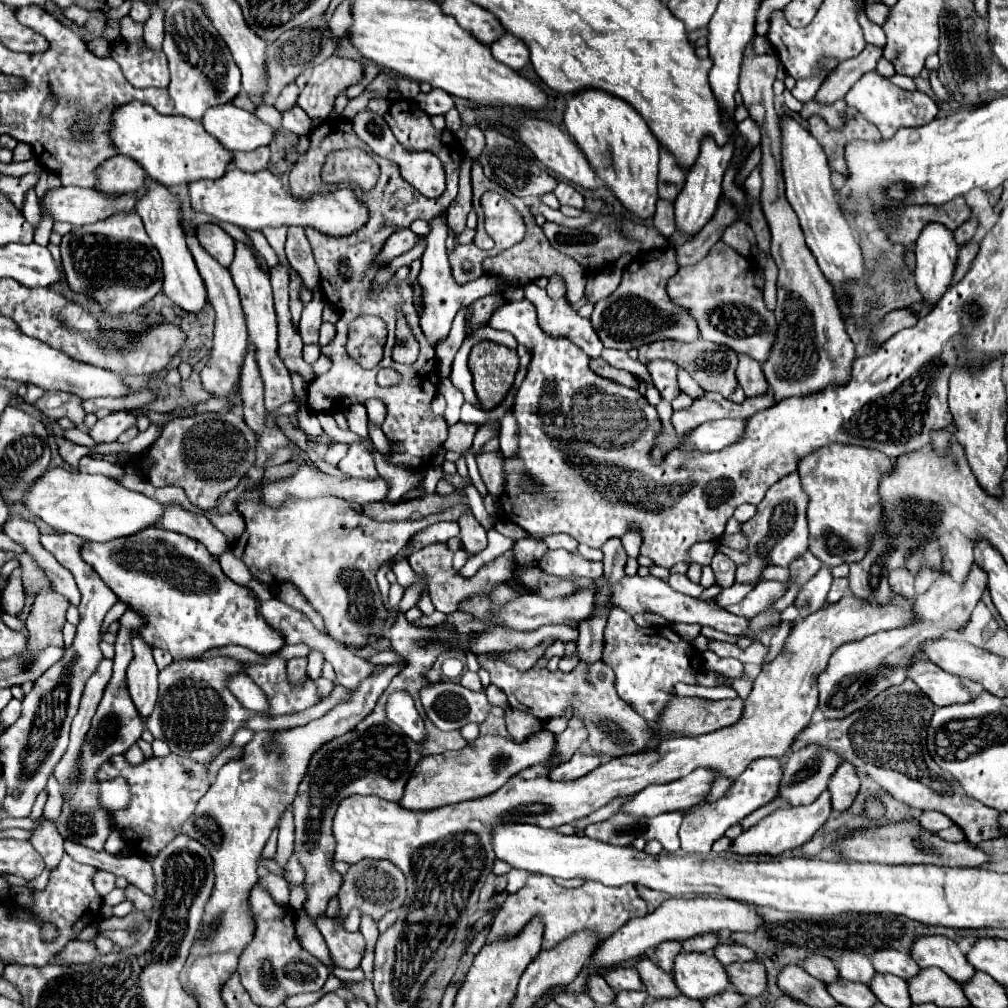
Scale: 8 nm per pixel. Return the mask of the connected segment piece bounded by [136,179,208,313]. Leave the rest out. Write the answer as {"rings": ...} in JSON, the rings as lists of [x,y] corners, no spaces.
{"rings":[[[148,179],[144,185],[144,195],[136,203],[136,213],[142,217],[148,237],[152,239],[154,247],[160,251],[162,267],[164,267],[164,295],[174,301],[182,311],[186,313],[200,313],[206,305],[206,287],[204,281],[194,265],[194,259],[186,247],[186,233],[180,225],[180,201],[176,195],[172,195],[164,185]]]}

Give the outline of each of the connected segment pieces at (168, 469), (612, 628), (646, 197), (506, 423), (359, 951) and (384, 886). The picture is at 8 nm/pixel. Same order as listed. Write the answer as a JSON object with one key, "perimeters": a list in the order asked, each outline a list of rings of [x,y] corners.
{"perimeters":[[[[232,411],[204,413],[170,421],[156,443],[152,443],[136,463],[154,487],[178,485],[196,507],[214,509],[218,497],[224,491],[234,489],[244,473],[254,465],[256,445],[256,435],[240,415]]],[[[612,609],[610,623],[604,631],[604,663],[608,663],[616,673],[618,695],[632,705],[632,709],[646,721],[660,719],[664,707],[674,697],[676,683],[698,685],[696,675],[704,667],[702,653],[676,635],[670,627],[662,629],[642,629],[634,625],[632,617],[622,609]]],[[[588,89],[582,95],[572,95],[566,105],[564,125],[578,147],[588,157],[600,181],[614,193],[614,197],[636,217],[648,219],[656,213],[658,201],[658,159],[660,149],[648,125],[628,103],[604,91]]],[[[508,413],[504,415],[504,419],[500,421],[502,423],[502,429],[500,429],[500,451],[506,455],[506,457],[512,457],[516,447],[518,447],[518,437],[516,437],[516,419],[514,419],[514,413]]],[[[320,915],[316,919],[316,925],[318,929],[322,929],[322,937],[328,945],[330,959],[336,967],[344,967],[344,969],[360,967],[360,961],[366,949],[366,943],[360,931],[348,933],[340,925],[338,917],[326,917],[326,915]]],[[[360,861],[350,867],[350,871],[344,875],[344,883],[340,889],[340,907],[342,907],[342,917],[352,907],[358,907],[362,913],[372,915],[376,921],[386,913],[386,911],[398,911],[406,899],[406,877],[398,867],[392,867],[388,861]]]]}

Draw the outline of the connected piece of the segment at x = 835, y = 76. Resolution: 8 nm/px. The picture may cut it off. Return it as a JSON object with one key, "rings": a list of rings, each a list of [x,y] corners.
{"rings":[[[866,45],[856,59],[846,59],[836,67],[836,71],[822,83],[820,91],[816,93],[816,101],[820,103],[834,103],[836,99],[842,99],[848,89],[868,71],[876,69],[878,59],[882,57],[882,51],[874,45]]]}

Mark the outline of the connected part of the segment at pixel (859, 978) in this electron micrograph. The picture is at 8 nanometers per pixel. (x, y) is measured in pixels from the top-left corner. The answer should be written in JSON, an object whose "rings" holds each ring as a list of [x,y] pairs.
{"rings":[[[842,953],[842,957],[836,961],[836,969],[842,979],[856,983],[870,983],[872,975],[876,975],[870,959],[860,953]]]}

